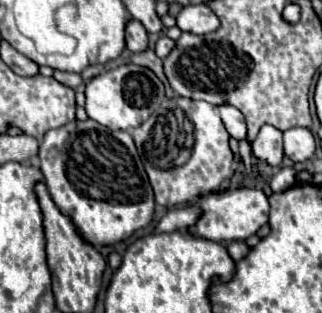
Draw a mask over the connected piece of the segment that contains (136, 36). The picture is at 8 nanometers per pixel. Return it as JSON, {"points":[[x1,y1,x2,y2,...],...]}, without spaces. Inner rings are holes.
{"points":[[132,19,126,27,126,47,132,53,142,53,148,49,148,33,136,19]]}

